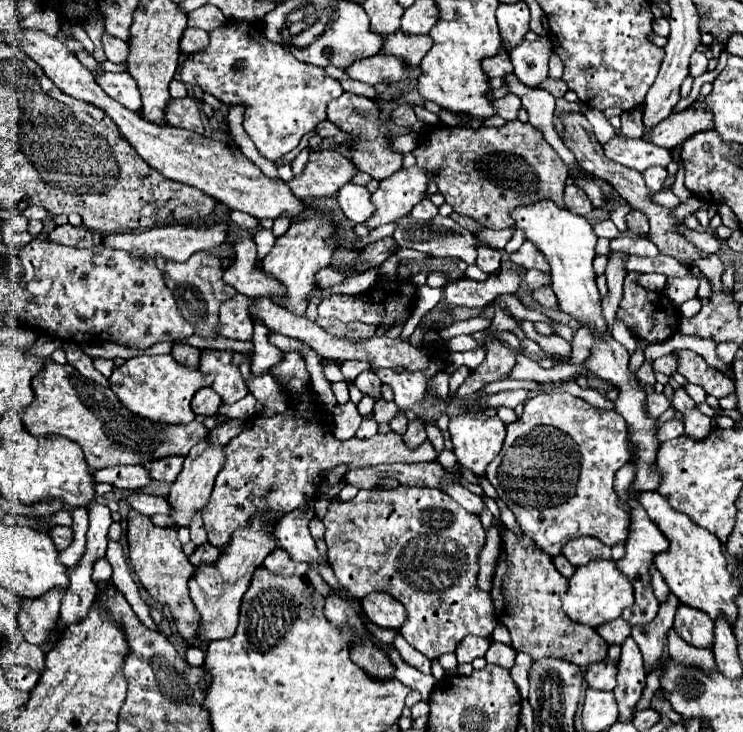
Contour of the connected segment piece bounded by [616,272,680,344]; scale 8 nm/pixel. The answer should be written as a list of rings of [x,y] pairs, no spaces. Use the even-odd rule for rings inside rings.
[[[636,272],[626,274],[626,280],[624,280],[624,298],[622,298],[622,302],[620,302],[620,308],[618,308],[616,318],[620,318],[626,326],[630,326],[632,332],[636,334],[636,338],[646,340],[648,344],[666,342],[668,338],[672,338],[672,334],[678,332],[680,312],[678,312],[678,308],[668,300],[668,296],[664,296],[662,292],[650,292],[650,290],[644,290],[642,286],[638,286],[638,284],[636,284],[638,276],[640,276],[640,274],[636,274]]]

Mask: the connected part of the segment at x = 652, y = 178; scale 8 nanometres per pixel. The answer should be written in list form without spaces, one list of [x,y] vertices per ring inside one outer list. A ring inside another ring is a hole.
[[[646,168],[642,172],[642,176],[644,176],[644,180],[646,180],[646,184],[648,184],[648,188],[652,192],[660,192],[662,186],[664,186],[664,180],[668,176],[668,172],[664,168]]]

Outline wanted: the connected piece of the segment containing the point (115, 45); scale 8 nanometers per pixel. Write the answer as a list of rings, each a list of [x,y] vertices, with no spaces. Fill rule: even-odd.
[[[108,32],[102,34],[102,44],[104,44],[104,54],[110,62],[124,64],[128,56],[128,44],[124,40],[116,40],[114,36],[108,36]]]

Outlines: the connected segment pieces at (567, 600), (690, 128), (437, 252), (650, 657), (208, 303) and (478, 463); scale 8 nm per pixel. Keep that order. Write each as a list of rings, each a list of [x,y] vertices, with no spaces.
[[[594,560],[590,564],[578,566],[570,578],[570,588],[562,594],[562,610],[576,624],[598,628],[604,622],[610,622],[622,614],[624,608],[634,604],[634,590],[628,578],[616,568],[612,560]]]
[[[698,98],[694,106],[688,106],[682,112],[672,112],[666,120],[654,126],[648,138],[656,146],[674,148],[688,140],[688,136],[704,130],[712,130],[712,112],[708,112],[708,108],[704,108],[704,100]]]
[[[402,216],[400,220],[396,220],[396,232],[394,232],[394,240],[398,246],[404,248],[414,248],[426,256],[448,256],[448,258],[460,258],[466,264],[474,264],[476,262],[476,240],[472,236],[472,232],[468,232],[466,228],[462,228],[460,224],[456,224],[452,218],[444,218],[444,216],[436,216],[434,220],[416,220],[412,216]]]
[[[670,594],[668,600],[660,604],[660,612],[658,612],[656,620],[652,620],[648,624],[632,626],[630,636],[638,644],[642,656],[644,656],[644,666],[648,670],[656,668],[656,664],[660,664],[660,658],[664,654],[664,638],[666,638],[666,632],[672,628],[678,606],[680,606],[680,602],[676,600],[674,594]]]
[[[196,252],[186,262],[170,262],[166,260],[164,266],[164,280],[168,290],[174,294],[178,308],[182,316],[196,328],[196,334],[200,336],[216,336],[212,328],[218,326],[218,308],[224,300],[236,294],[236,290],[230,284],[224,284],[222,280],[222,264],[220,258],[216,258],[210,252]]]
[[[464,412],[450,416],[448,432],[452,436],[454,454],[464,468],[476,476],[484,476],[486,466],[500,452],[506,438],[506,424],[498,418],[474,416]]]

